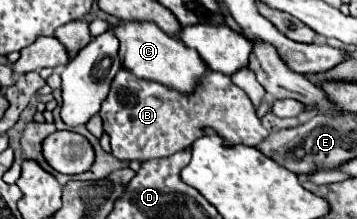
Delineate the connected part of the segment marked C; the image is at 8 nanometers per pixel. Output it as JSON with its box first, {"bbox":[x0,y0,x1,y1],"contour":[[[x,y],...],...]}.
{"bbox":[90,19,208,93],"contour":[[[94,19],[90,23],[90,33],[92,35],[100,35],[104,31],[112,31],[118,37],[118,41],[120,41],[118,53],[120,53],[122,67],[128,69],[130,73],[134,73],[140,79],[150,79],[150,81],[162,83],[170,89],[190,93],[196,85],[196,79],[200,79],[208,71],[206,63],[200,59],[200,55],[194,49],[186,47],[176,37],[166,35],[154,23],[148,23],[148,21],[140,21],[140,23],[138,21],[120,21],[116,27],[110,27],[110,23],[102,21],[102,19]]]}

